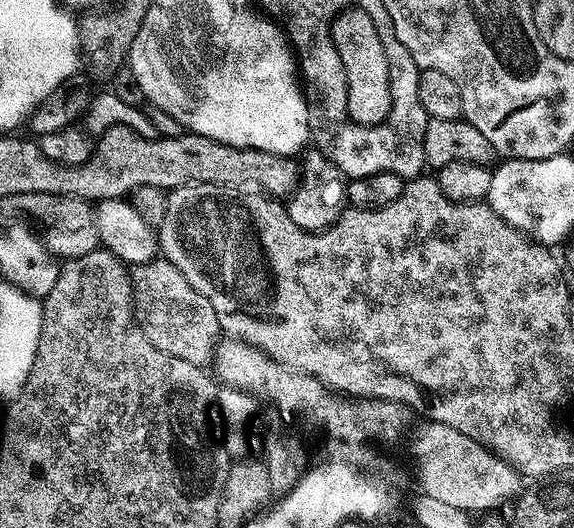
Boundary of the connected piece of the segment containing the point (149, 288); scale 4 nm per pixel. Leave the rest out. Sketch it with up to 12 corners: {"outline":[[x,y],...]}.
{"outline":[[162,257],[129,276],[157,349],[210,364],[220,312]]}

